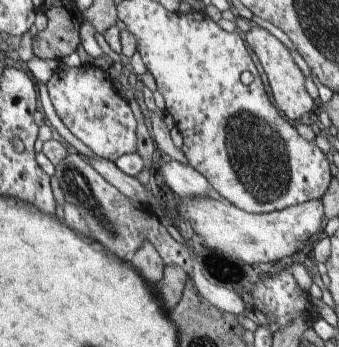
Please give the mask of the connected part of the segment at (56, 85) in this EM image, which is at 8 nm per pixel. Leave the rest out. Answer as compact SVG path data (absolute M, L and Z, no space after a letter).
M90 64L79 67L60 66L47 81L47 89L60 121L68 127L70 133L90 147L98 158L115 162L122 155L127 154L118 153L122 151L122 147L136 147L136 119L132 115L130 105L118 95L107 71L102 71L102 68Z

